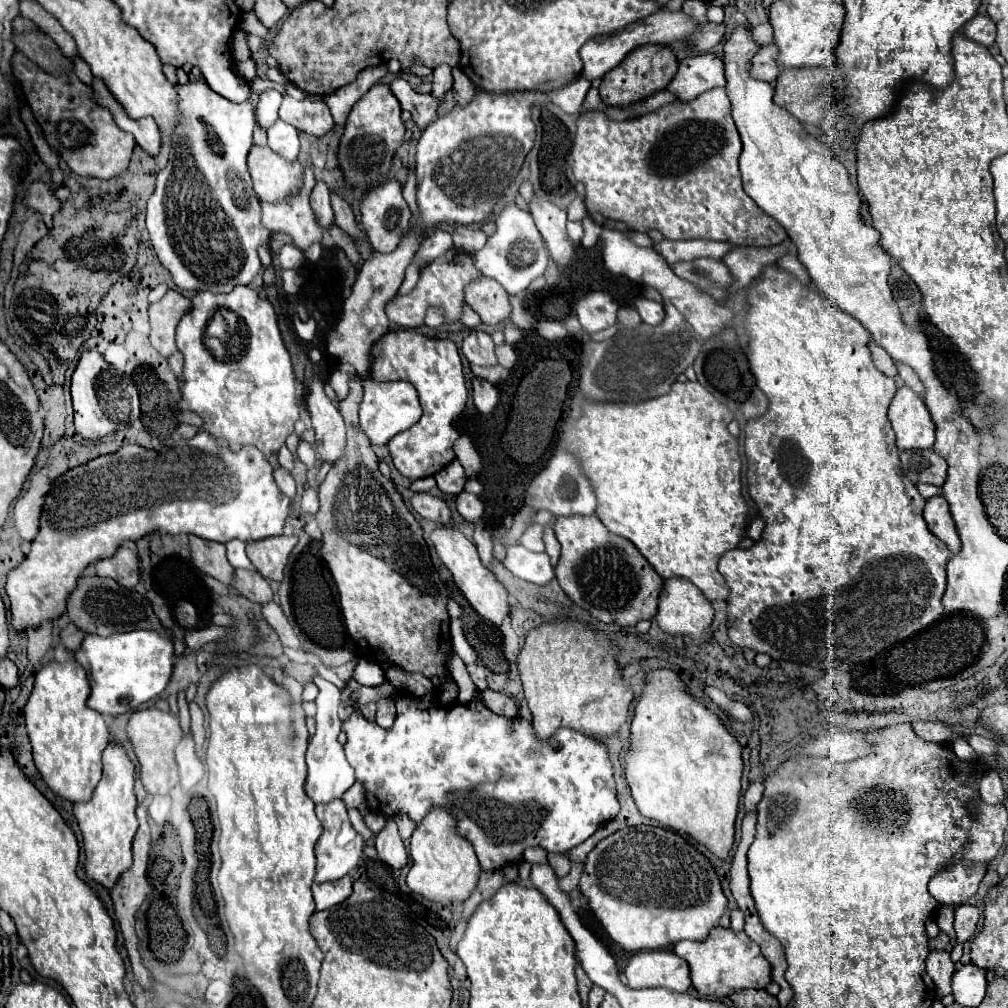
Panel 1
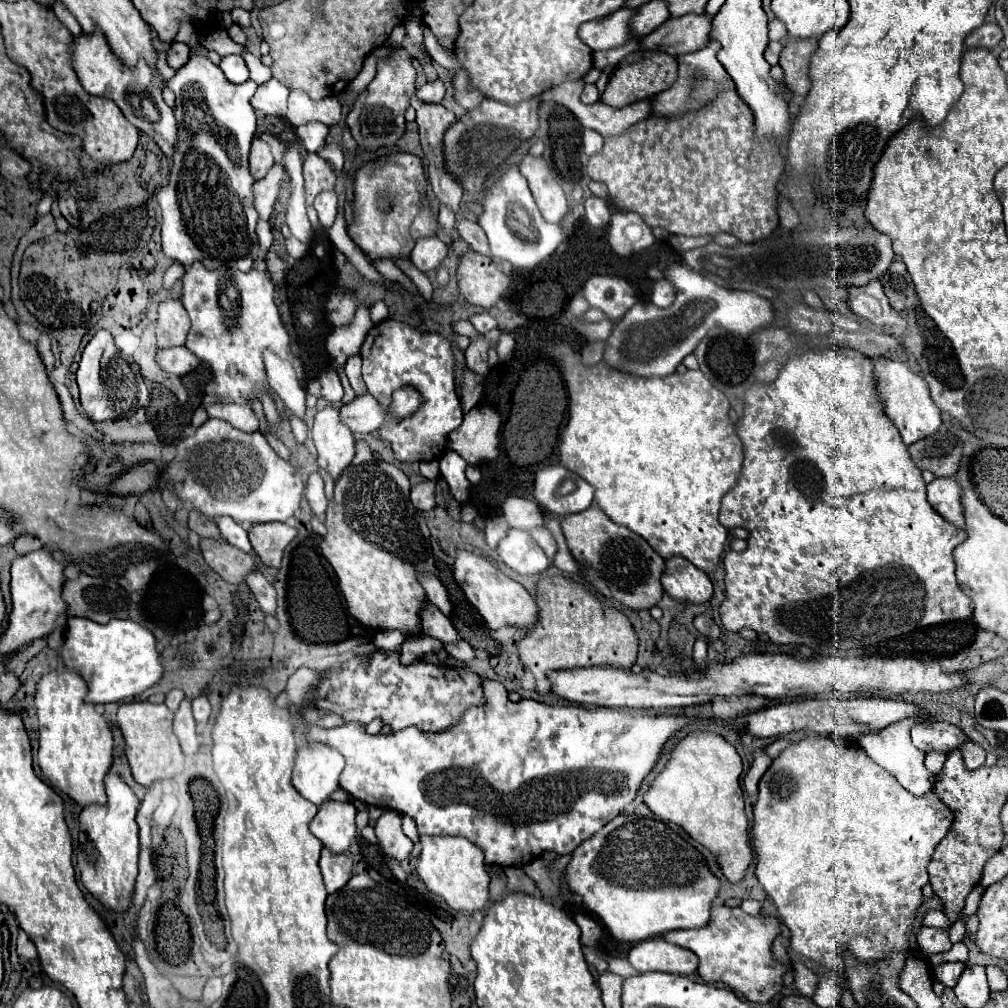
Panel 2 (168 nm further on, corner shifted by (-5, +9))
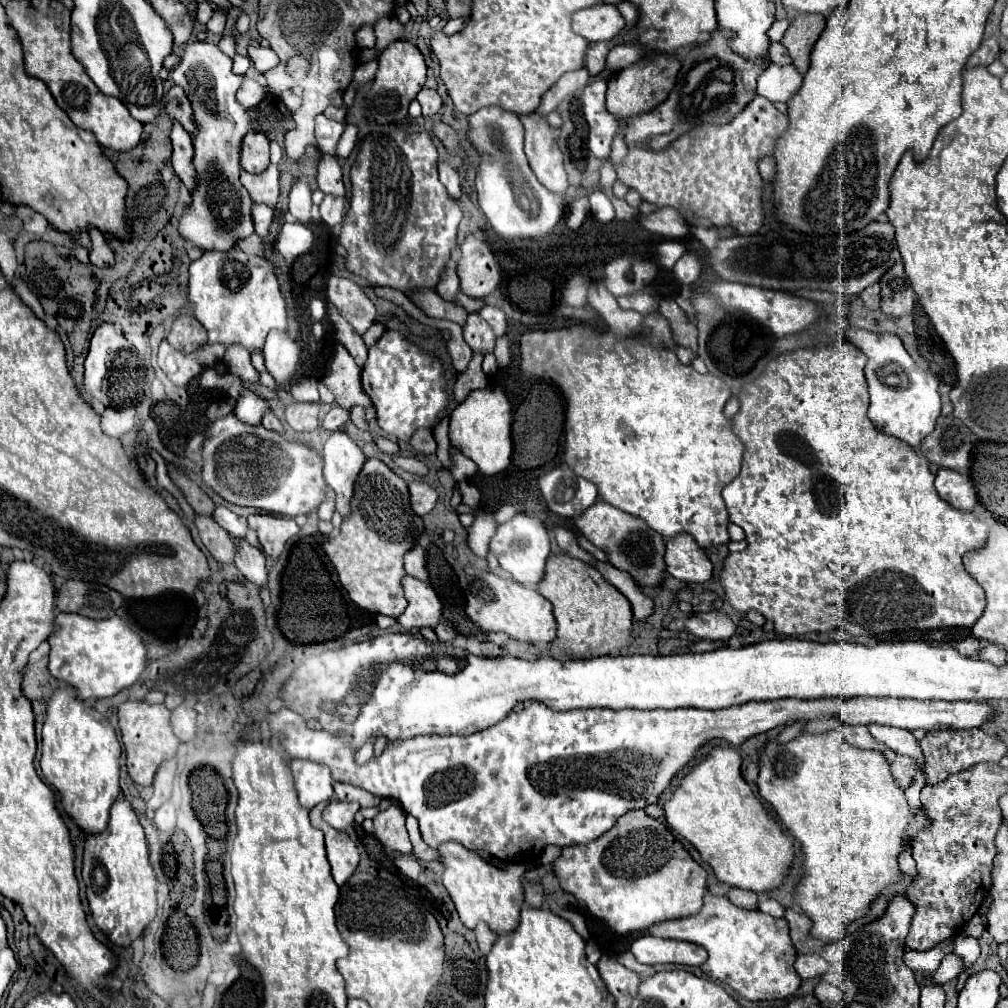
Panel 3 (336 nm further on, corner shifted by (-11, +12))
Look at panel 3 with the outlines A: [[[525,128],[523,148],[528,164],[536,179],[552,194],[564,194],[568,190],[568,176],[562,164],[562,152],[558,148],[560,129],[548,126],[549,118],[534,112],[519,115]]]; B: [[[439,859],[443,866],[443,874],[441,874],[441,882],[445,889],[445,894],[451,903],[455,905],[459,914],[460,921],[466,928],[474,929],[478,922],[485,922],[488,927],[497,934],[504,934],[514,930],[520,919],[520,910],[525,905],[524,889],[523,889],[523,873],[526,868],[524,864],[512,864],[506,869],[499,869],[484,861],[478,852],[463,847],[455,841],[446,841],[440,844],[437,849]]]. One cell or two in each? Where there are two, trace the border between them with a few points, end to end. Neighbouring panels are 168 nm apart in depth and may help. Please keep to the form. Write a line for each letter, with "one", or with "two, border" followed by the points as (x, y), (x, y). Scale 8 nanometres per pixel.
A: one
B: one

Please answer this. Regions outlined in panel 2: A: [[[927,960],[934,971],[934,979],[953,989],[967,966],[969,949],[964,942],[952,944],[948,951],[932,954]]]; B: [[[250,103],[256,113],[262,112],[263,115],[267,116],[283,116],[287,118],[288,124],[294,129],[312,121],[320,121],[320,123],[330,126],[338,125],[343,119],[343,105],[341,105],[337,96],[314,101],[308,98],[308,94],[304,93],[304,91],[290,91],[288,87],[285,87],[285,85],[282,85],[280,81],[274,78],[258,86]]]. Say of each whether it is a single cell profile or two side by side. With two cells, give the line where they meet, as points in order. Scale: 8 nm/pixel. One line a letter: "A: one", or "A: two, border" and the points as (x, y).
A: two, border (965, 964), (960, 960), (955, 960), (953, 962), (943, 962), (932, 968)
B: two, border (290, 91), (286, 100), (284, 116)

